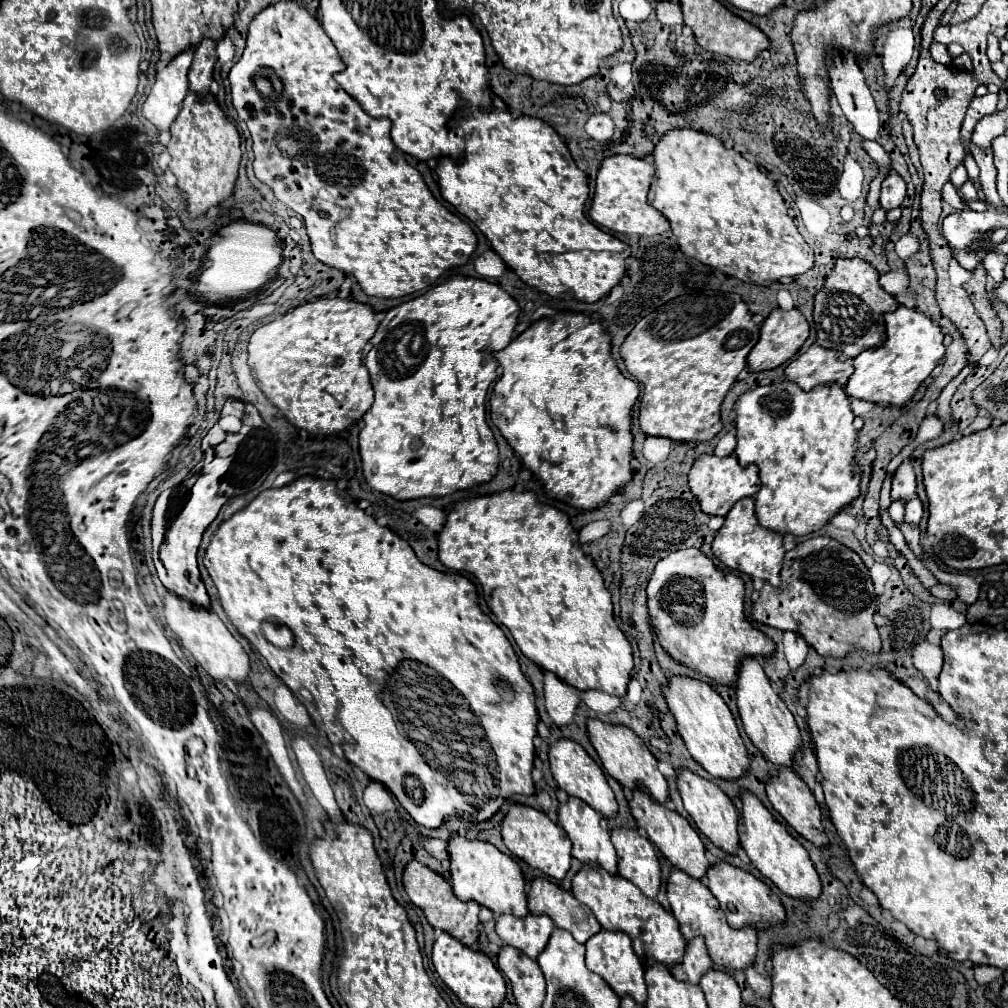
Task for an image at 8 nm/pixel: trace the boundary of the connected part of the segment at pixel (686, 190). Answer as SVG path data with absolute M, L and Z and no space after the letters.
M694 129L668 131L654 149L654 167L656 173L648 193L648 203L670 221L672 233L686 257L740 281L764 287L782 279L794 279L814 267L814 251L798 233L776 183L740 153L726 149L720 139Z

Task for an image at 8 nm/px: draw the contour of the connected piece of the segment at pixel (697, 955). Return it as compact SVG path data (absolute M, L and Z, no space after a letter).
M696 937L686 945L686 953L684 953L684 961L676 967L672 967L672 975L674 979L680 979L684 983L690 985L698 985L702 975L706 971L710 971L714 967L706 947L704 947L704 939Z

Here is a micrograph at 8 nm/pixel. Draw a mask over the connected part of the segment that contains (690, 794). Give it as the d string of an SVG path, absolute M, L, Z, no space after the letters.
M680 771L678 775L678 791L682 795L684 801L684 809L688 811L688 815L694 819L696 827L722 851L736 855L736 849L740 845L740 837L738 837L738 821L740 815L736 811L736 807L732 805L732 801L710 781L690 773L690 771Z

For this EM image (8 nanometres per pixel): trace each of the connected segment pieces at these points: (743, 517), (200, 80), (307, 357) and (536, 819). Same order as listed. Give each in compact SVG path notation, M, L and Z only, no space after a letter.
M750 497L740 499L730 509L722 529L716 533L712 551L732 571L746 573L752 579L762 579L762 581L770 583L772 587L780 585L780 569L782 569L784 553L786 553L782 547L782 535L758 525L756 515L754 515L754 499L750 499Z
M212 39L200 41L200 45L196 47L196 53L194 53L190 73L188 73L190 89L194 93L198 93L202 97L208 95L208 87L212 83L214 63L216 63L216 41L212 41Z
M322 297L258 327L248 343L248 365L262 393L274 407L282 411L290 425L314 435L340 433L360 421L362 415L372 407L374 391L364 357L372 349L370 339L374 337L376 327L378 321L372 307L360 305L352 299Z
M516 803L510 805L510 811L502 821L502 839L504 845L510 849L510 853L526 861L530 867L546 873L556 881L562 881L566 877L572 861L570 839L566 831L560 829L556 823L552 823L544 813L526 805L516 805Z

